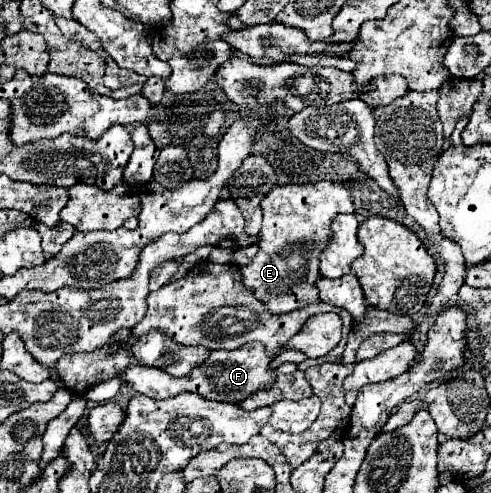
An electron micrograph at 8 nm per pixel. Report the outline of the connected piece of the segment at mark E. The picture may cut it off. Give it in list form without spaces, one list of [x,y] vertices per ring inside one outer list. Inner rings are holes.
[[[330,181],[310,185],[282,185],[274,187],[260,203],[264,223],[260,231],[260,251],[254,259],[240,267],[242,283],[254,289],[254,297],[262,299],[272,315],[284,315],[318,303],[320,295],[314,283],[320,277],[318,255],[330,237],[330,219],[338,213],[352,213],[352,197],[348,189]]]

